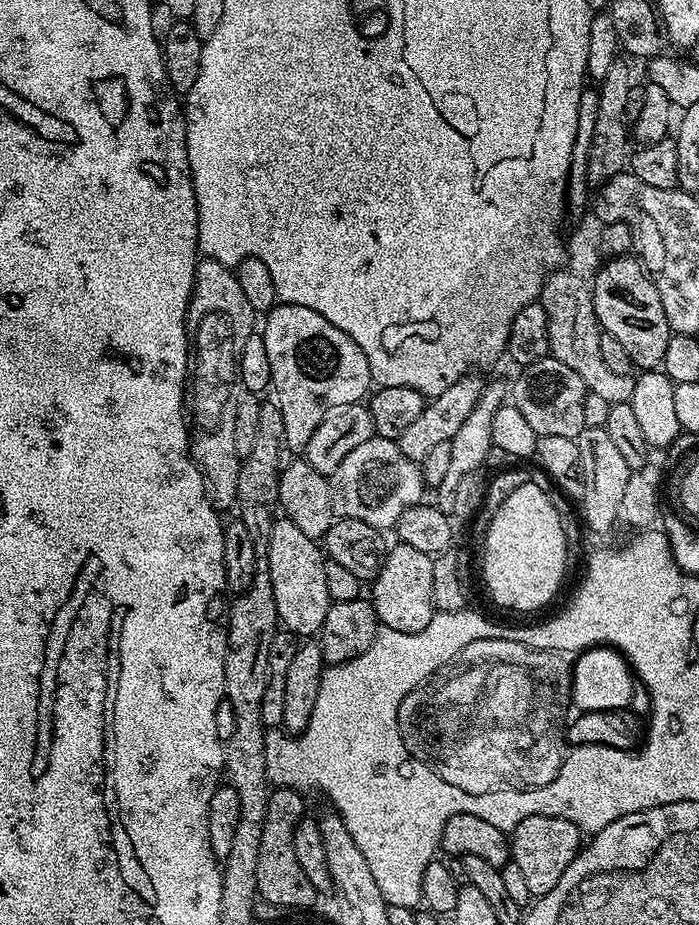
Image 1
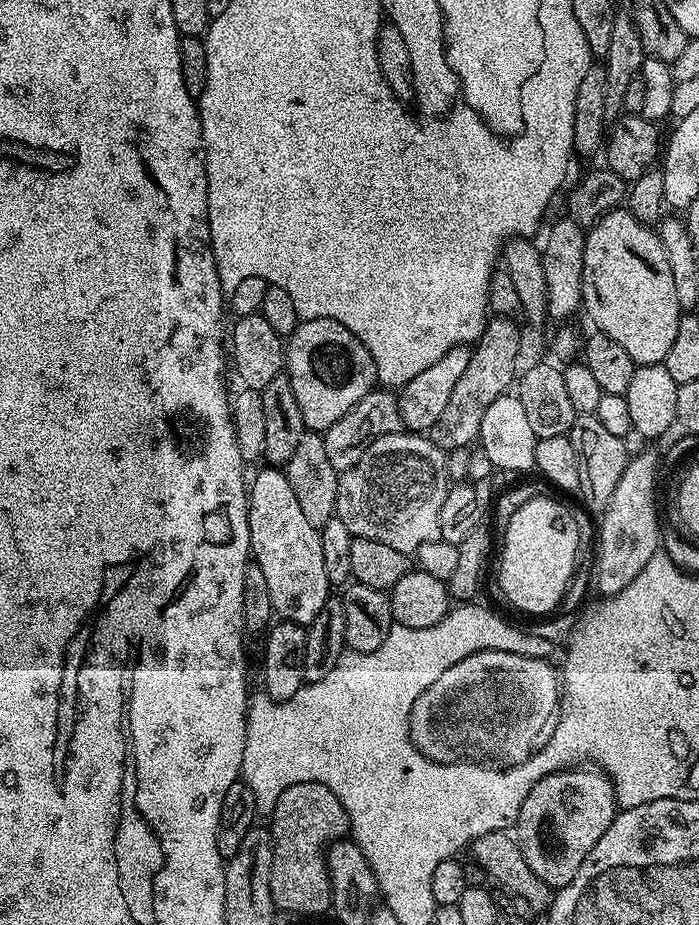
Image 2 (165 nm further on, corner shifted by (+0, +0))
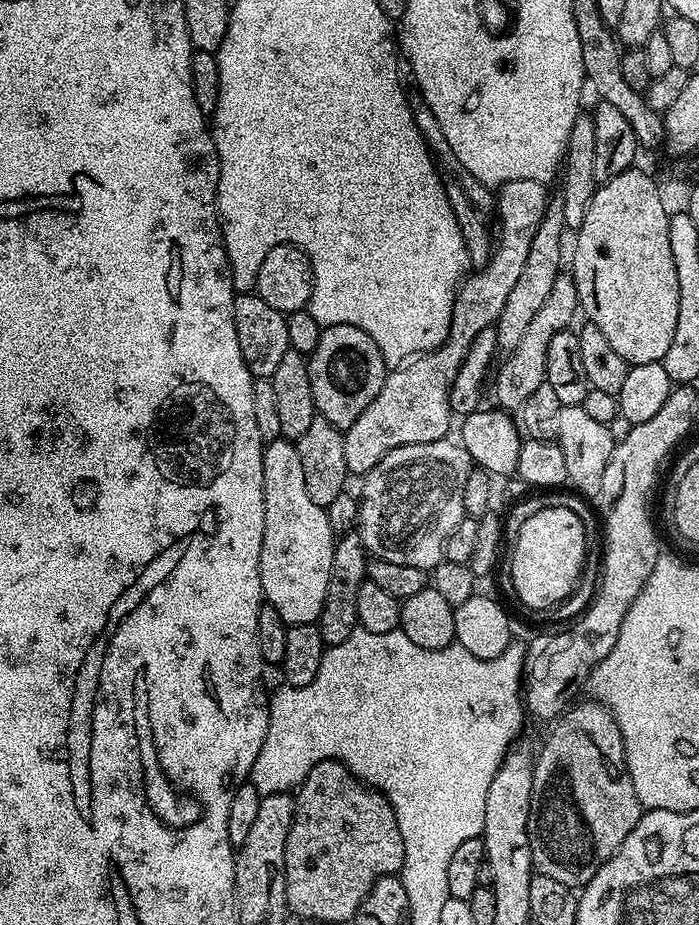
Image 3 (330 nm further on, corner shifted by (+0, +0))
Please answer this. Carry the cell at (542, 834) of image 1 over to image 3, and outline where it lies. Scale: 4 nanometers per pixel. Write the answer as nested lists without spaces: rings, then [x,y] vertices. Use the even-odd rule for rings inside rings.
[[[587,703],[569,707],[551,725],[552,733],[545,738],[540,753],[535,753],[528,819],[528,837],[535,871],[539,875],[555,878],[573,890],[588,884],[590,878],[598,874],[600,867],[622,846],[626,834],[634,830],[642,815],[640,803],[634,794],[634,782],[626,766],[624,743],[616,720],[603,704]]]

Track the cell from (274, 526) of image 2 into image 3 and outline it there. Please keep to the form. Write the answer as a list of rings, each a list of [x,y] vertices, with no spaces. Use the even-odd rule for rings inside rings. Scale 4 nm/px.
[[[283,438],[265,443],[262,458],[262,486],[264,487],[264,533],[260,577],[264,599],[284,620],[284,623],[316,624],[326,602],[326,586],[330,582],[330,561],[334,558],[337,533],[332,531],[328,509],[318,506],[306,490],[306,477],[302,474],[302,458],[298,458],[295,443]]]

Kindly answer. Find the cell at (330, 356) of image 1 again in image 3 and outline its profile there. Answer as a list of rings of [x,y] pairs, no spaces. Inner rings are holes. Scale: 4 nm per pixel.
[[[335,324],[324,328],[307,362],[317,413],[341,430],[349,428],[354,418],[378,398],[378,390],[384,385],[386,365],[382,354],[378,346],[374,346],[374,338],[370,338],[366,330],[358,330],[358,326]]]

